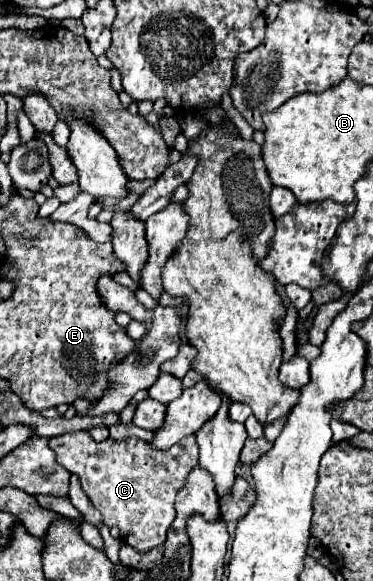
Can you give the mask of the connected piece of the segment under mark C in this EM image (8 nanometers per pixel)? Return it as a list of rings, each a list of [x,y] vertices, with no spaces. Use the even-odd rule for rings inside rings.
[[[86,431],[50,437],[48,443],[56,453],[56,463],[78,475],[84,493],[102,513],[102,523],[118,527],[124,543],[140,553],[164,543],[166,531],[176,519],[176,493],[184,487],[190,469],[198,465],[198,443],[194,435],[184,437],[166,451],[154,451],[146,441],[136,437],[96,443]]]

